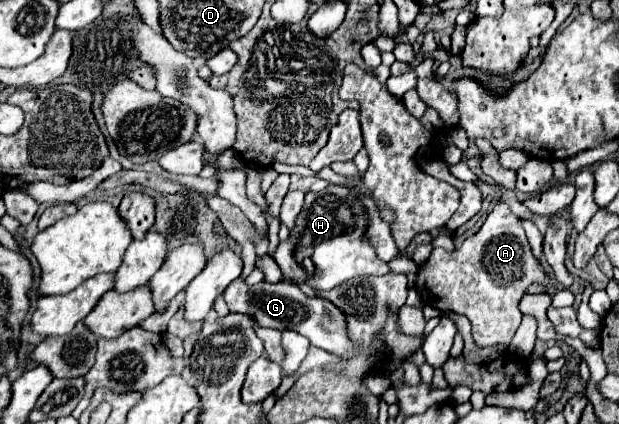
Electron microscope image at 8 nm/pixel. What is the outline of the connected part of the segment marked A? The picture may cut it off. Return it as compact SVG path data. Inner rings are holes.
M504 202L494 206L482 228L466 238L458 250L448 252L444 248L434 248L416 274L420 300L440 312L454 310L466 316L472 324L472 338L482 348L510 344L522 320L518 302L532 282L546 284L548 278L532 256L520 218L514 216Z

